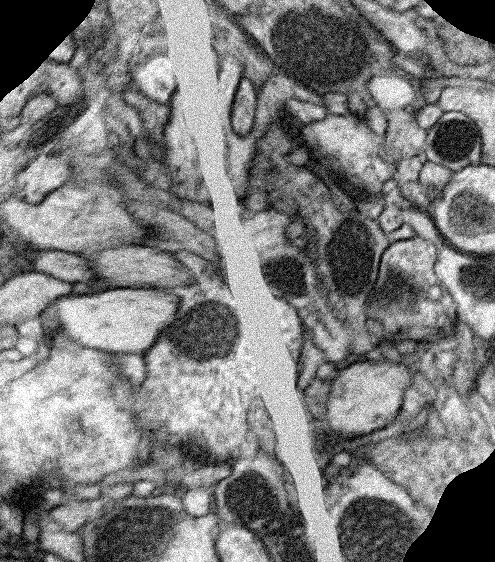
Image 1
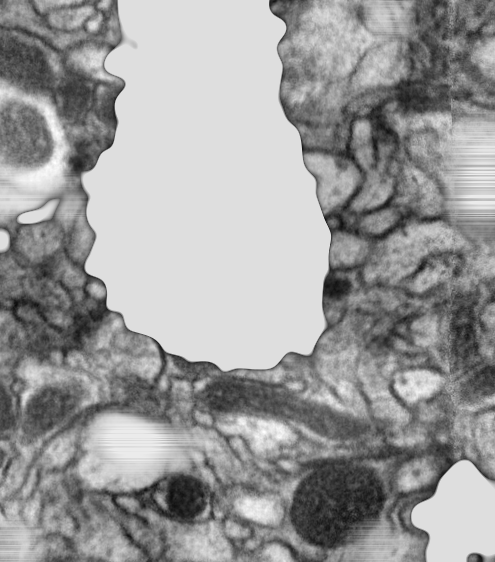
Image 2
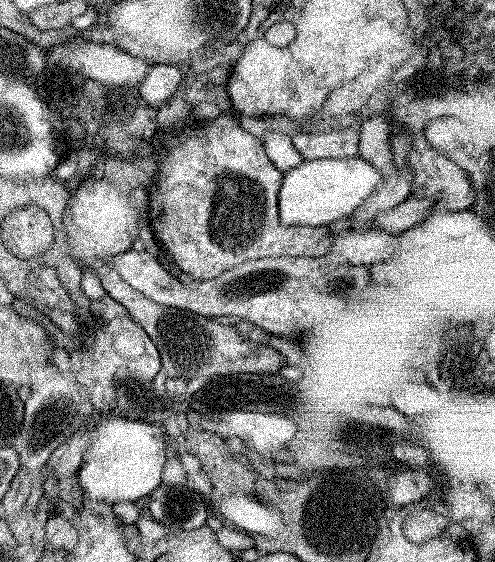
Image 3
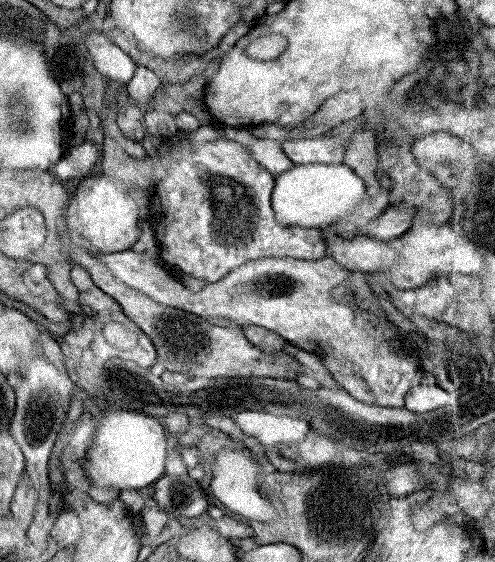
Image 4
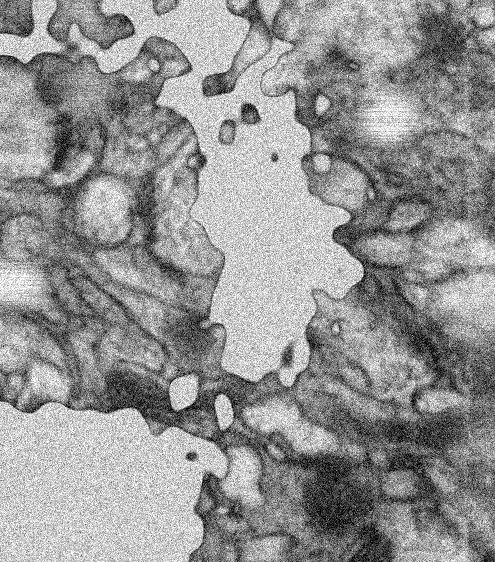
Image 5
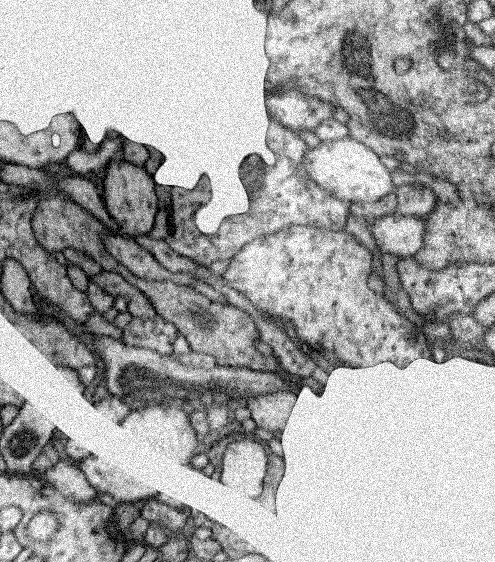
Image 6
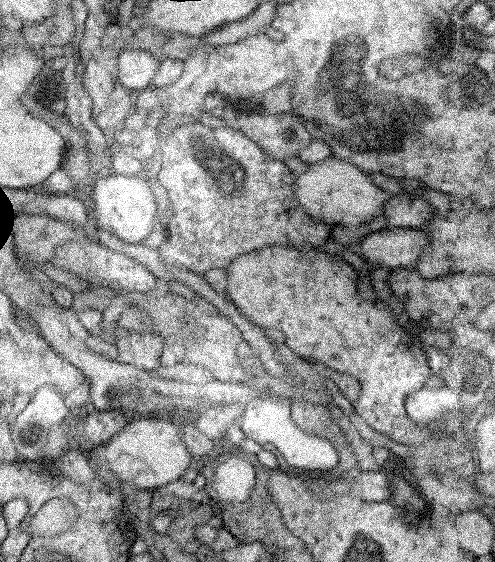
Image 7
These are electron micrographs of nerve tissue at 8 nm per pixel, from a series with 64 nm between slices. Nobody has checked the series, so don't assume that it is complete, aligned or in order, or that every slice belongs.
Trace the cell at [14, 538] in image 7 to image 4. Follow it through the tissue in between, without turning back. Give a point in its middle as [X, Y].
[40, 531]

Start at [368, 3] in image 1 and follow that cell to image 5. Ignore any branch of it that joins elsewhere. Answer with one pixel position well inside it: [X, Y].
[265, 551]

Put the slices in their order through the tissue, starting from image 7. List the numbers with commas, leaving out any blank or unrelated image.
7, 6, 5, 4, 3, 2, 1

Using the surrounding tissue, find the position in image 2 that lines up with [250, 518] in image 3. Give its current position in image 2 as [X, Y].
[248, 509]

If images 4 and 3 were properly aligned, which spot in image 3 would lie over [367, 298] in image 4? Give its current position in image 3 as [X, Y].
[366, 290]

